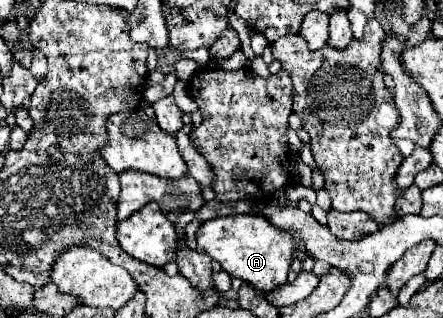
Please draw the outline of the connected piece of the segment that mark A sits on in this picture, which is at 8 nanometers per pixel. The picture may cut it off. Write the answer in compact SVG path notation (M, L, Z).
M245 213L215 217L201 223L197 231L197 249L209 253L215 261L219 261L223 271L227 271L229 275L261 291L271 291L273 287L287 281L289 265L295 257L295 239L289 231L271 225L263 215Z

